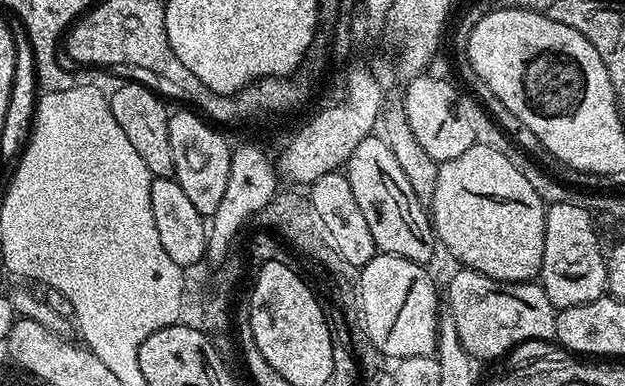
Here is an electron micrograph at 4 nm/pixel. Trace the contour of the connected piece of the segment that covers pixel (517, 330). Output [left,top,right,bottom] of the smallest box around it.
[444,268,556,360]

